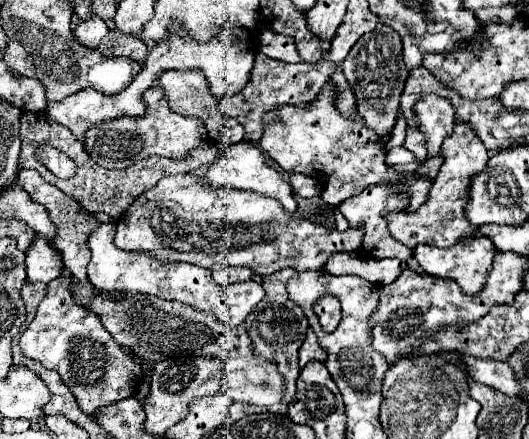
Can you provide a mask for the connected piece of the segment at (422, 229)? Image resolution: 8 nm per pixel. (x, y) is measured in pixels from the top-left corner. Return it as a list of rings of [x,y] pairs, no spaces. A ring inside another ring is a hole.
[[[456,123],[450,137],[444,139],[440,155],[444,157],[444,163],[440,167],[438,177],[434,179],[434,185],[430,189],[428,201],[424,207],[420,207],[414,213],[384,213],[388,219],[388,229],[394,239],[404,243],[406,247],[414,249],[420,243],[432,243],[436,247],[452,247],[454,243],[466,241],[476,233],[476,225],[472,225],[466,219],[464,207],[468,203],[468,187],[472,183],[472,177],[480,171],[484,171],[488,163],[488,153],[484,143],[480,143],[480,137],[476,135],[474,127],[470,123]]]

